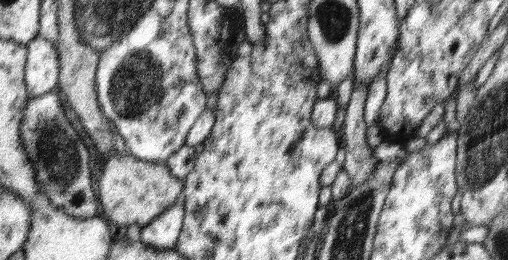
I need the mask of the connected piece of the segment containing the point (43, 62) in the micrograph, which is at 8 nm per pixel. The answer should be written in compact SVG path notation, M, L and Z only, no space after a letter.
M35 38L27 43L29 55L26 63L25 81L29 97L35 98L57 90L61 77L57 45L46 38Z

